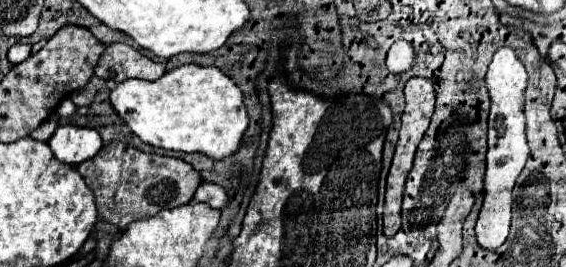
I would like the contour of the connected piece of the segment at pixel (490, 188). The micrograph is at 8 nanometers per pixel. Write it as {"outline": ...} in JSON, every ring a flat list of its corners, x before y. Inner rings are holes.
{"outline":[[501,47,495,51,485,83,491,97,489,113,489,133,487,133,487,171,485,171,485,199,475,225,477,241,483,249,497,249,505,243,511,225,511,205,513,205,513,187,525,167,529,157,529,147,525,141,525,117,523,117,523,91,527,85,527,71,517,59,511,47]]}

